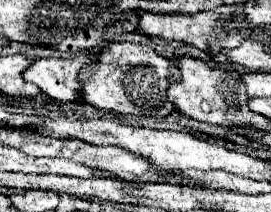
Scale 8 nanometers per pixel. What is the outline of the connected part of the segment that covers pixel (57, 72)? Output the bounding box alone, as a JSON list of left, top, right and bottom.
[23,54,97,102]

